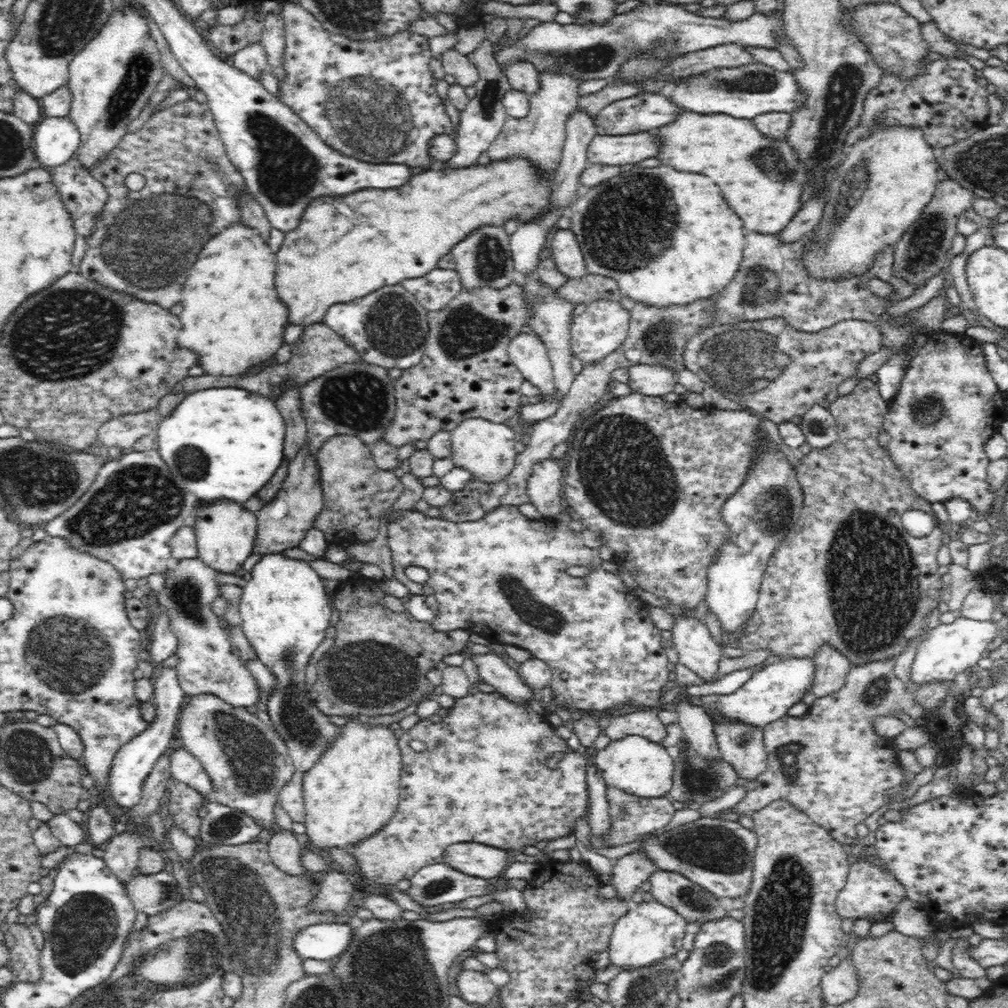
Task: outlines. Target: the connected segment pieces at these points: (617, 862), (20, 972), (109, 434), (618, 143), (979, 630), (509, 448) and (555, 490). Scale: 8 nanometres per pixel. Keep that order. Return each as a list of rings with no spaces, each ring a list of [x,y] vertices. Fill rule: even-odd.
[[[633,851],[614,860],[610,885],[616,888],[618,899],[629,901],[635,890],[658,869],[642,854]]]
[[[12,923],[8,930],[14,936],[14,946],[11,948],[11,960],[8,966],[16,976],[16,983],[36,984],[38,980],[42,980],[40,951],[36,948],[30,929],[26,925]]]
[[[156,409],[142,412],[121,414],[104,422],[96,432],[96,443],[107,448],[116,446],[123,448],[125,452],[132,450],[132,445],[148,435],[159,425],[159,416]]]
[[[650,131],[606,136],[596,134],[588,146],[589,164],[608,164],[629,167],[644,158],[654,157],[657,144]]]
[[[958,616],[950,624],[940,623],[929,630],[918,644],[911,665],[910,680],[917,685],[930,680],[954,680],[958,672],[966,668],[976,669],[977,663],[983,657],[982,652],[996,636],[996,624],[989,620],[979,621]]]
[[[482,417],[463,420],[451,430],[455,466],[470,472],[474,481],[501,482],[514,469],[518,435],[504,423],[495,423]]]
[[[554,458],[534,464],[526,494],[544,518],[554,518],[567,509],[562,496],[563,476],[564,472]]]

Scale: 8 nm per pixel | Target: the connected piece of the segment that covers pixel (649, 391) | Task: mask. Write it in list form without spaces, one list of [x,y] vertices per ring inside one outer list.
[[[636,364],[627,369],[628,386],[646,396],[662,397],[676,384],[676,372],[661,364]]]

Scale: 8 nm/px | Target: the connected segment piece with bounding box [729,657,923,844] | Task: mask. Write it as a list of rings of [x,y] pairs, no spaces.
[[[896,657],[883,660],[867,661],[850,667],[846,684],[838,692],[816,698],[802,716],[784,715],[774,722],[762,727],[763,737],[768,753],[768,767],[743,786],[745,795],[729,812],[749,814],[764,808],[775,800],[784,799],[792,803],[801,813],[807,814],[818,826],[827,829],[827,833],[842,844],[852,844],[857,829],[854,826],[864,822],[870,814],[884,805],[884,792],[890,788],[901,788],[908,782],[908,774],[898,763],[896,752],[891,740],[878,734],[872,722],[880,716],[894,717],[896,712],[905,712],[918,725],[923,722],[923,711],[915,702],[913,693],[904,687],[904,683],[894,675],[893,666]]]

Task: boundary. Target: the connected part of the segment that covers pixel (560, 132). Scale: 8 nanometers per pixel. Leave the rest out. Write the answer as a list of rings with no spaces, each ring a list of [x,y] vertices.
[[[552,69],[540,71],[539,88],[529,95],[529,114],[522,119],[507,118],[502,132],[496,136],[493,143],[488,147],[490,162],[506,162],[506,160],[512,160],[512,158],[525,160],[527,164],[531,164],[531,168],[535,168],[535,174],[537,174],[539,180],[552,180],[562,158],[563,144],[568,131],[567,123],[579,106],[580,82],[581,80],[572,73],[552,71]]]

